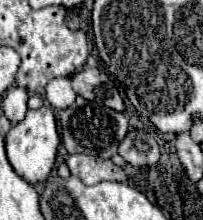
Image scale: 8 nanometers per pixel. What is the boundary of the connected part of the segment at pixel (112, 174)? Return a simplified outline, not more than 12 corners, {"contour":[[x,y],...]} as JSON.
{"contour":[[69,155],[71,175],[83,183],[125,181],[127,175],[109,159]]}

